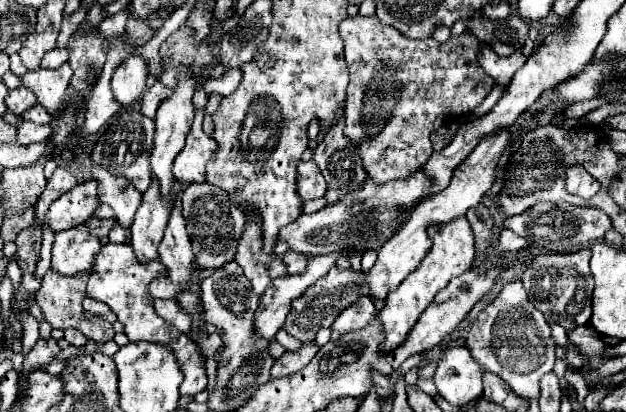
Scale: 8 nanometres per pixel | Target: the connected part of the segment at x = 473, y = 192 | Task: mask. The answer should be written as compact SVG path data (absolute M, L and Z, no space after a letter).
M499 129L495 135L485 135L479 145L473 149L473 153L469 153L469 157L459 165L459 169L453 173L453 179L449 183L449 187L441 193L437 193L431 199L423 199L409 215L409 219L401 225L401 229L387 241L383 243L383 247L379 249L379 257L377 263L365 273L365 283L371 289L371 299L385 299L385 295L393 289L397 289L397 285L401 285L401 281L419 267L421 259L427 255L427 251L431 249L431 239L427 235L427 227L429 225L439 225L439 223L447 223L453 221L461 215L467 213L467 209L479 205L481 197L491 189L491 185L495 183L497 177L497 163L505 151L505 147L511 143L511 129Z

